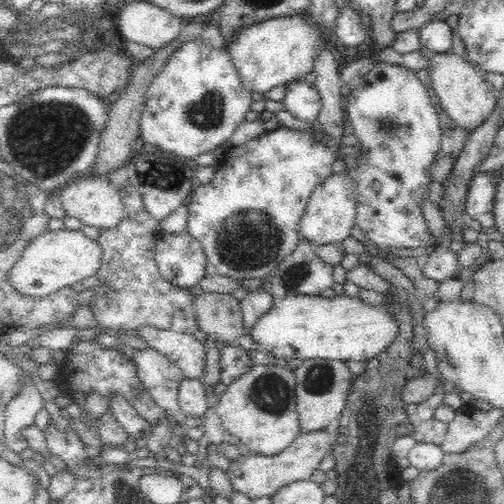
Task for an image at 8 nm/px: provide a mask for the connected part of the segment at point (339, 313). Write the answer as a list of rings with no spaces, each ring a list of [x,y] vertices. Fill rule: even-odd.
[[[290,294],[274,300],[270,310],[246,334],[258,342],[258,349],[268,350],[276,360],[323,358],[362,362],[386,352],[398,336],[398,321],[386,307],[371,306],[344,294],[332,298]]]

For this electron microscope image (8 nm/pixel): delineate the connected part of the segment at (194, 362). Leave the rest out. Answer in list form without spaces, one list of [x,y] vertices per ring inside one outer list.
[[[140,326],[136,330],[147,346],[164,354],[182,371],[183,378],[199,379],[204,374],[206,347],[194,335],[153,326]]]

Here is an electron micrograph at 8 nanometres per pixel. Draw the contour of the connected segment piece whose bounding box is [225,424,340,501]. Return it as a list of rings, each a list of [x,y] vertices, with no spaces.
[[[336,424],[325,429],[302,431],[298,438],[280,454],[274,454],[274,456],[242,455],[238,460],[231,461],[225,474],[231,481],[234,490],[246,494],[252,501],[264,496],[272,497],[288,484],[308,481],[317,471],[320,471],[320,462],[328,454],[330,455],[332,448],[338,444],[338,436],[340,436],[340,431]]]

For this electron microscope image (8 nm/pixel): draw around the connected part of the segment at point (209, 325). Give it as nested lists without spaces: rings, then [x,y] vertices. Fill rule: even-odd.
[[[206,293],[194,298],[195,321],[209,339],[230,345],[242,336],[243,314],[232,294]]]

